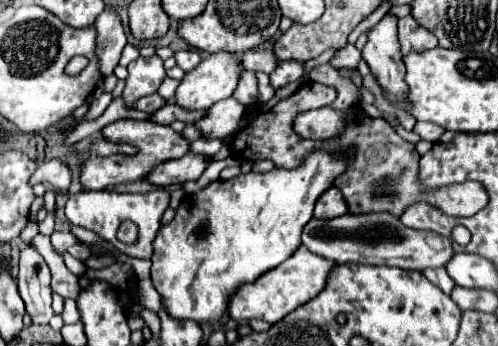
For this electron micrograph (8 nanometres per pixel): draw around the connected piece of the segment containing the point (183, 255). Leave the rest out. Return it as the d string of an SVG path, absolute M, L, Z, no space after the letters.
M314 151L298 169L274 169L270 173L242 173L228 181L214 181L194 195L186 195L176 211L176 217L158 229L154 239L150 279L160 293L162 307L172 319L216 323L228 309L230 297L242 283L252 283L258 275L278 267L300 245L304 225L312 219L316 199L332 187L332 181L342 175L346 161L326 151Z

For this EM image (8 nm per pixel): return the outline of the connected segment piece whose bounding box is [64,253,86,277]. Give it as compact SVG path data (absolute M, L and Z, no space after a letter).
M66 253L66 255L64 255L64 263L66 263L66 267L68 267L76 277L82 277L82 273L86 271L84 263L82 263L80 259L76 259L76 257L72 257L70 253Z

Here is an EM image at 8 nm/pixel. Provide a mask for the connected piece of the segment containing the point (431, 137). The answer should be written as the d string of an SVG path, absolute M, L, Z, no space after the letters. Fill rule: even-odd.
M416 123L414 125L414 133L418 133L420 139L426 139L426 141L434 143L444 133L444 129L434 125L434 123Z

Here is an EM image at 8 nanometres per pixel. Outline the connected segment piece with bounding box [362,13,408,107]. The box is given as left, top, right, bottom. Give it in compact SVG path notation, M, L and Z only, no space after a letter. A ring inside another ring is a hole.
M386 13L382 21L368 31L368 41L362 49L362 57L370 65L370 71L376 75L384 97L396 105L400 105L400 99L406 95L406 83L402 67L402 53L398 43L398 29L396 29L398 17Z

